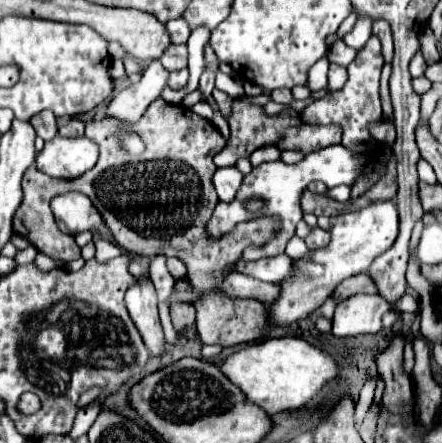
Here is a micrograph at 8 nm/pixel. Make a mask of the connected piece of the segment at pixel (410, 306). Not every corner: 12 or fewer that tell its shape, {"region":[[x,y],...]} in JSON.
{"region":[[407,293],[399,301],[399,309],[419,315],[421,301]]}

